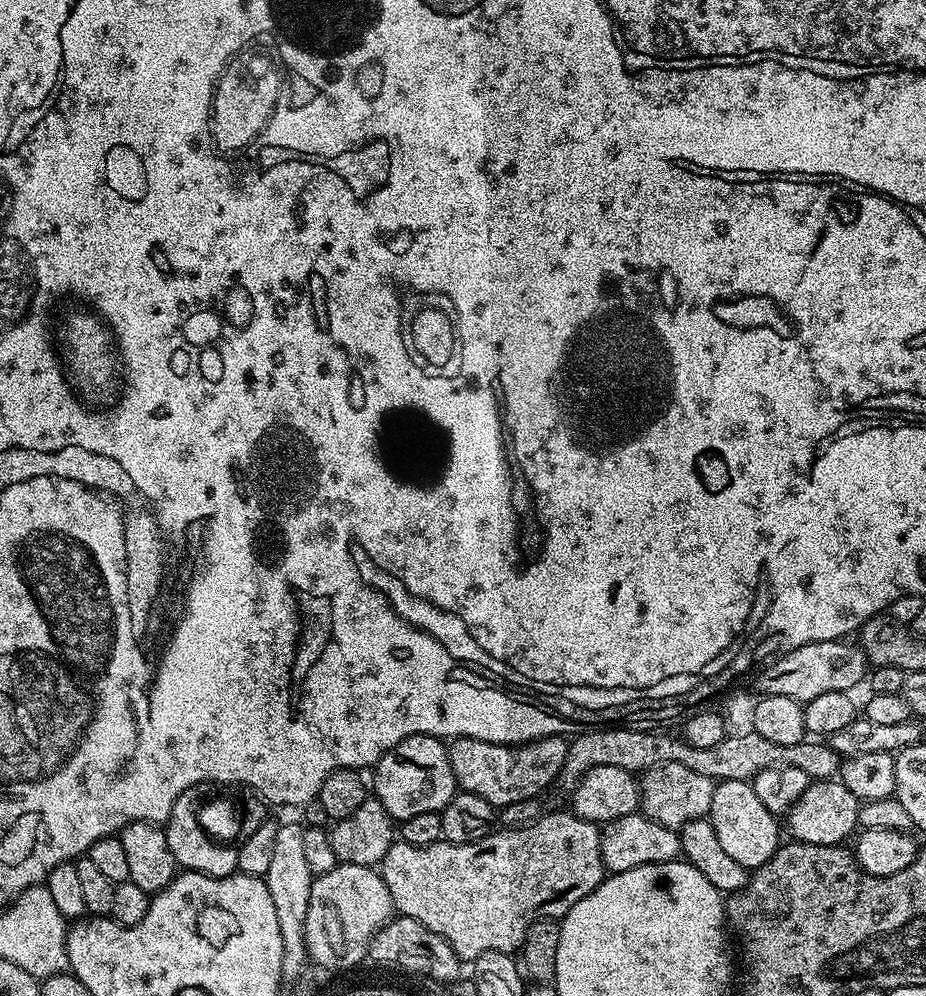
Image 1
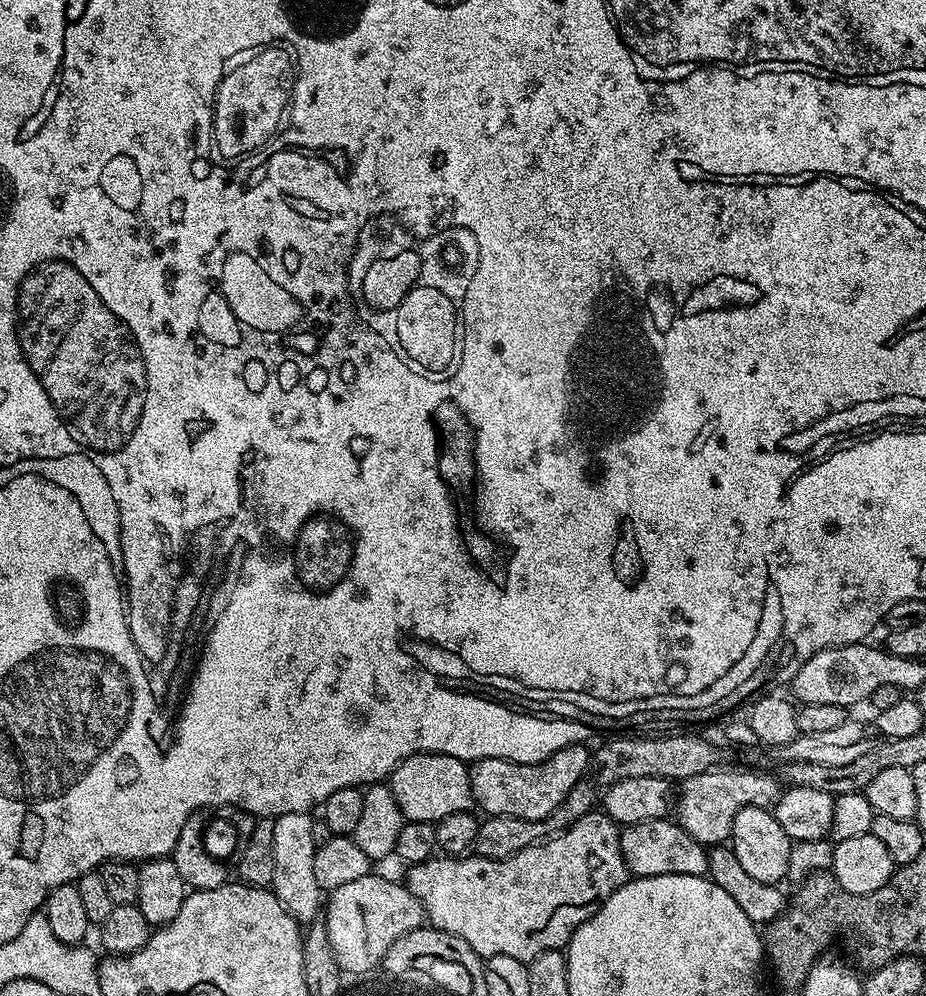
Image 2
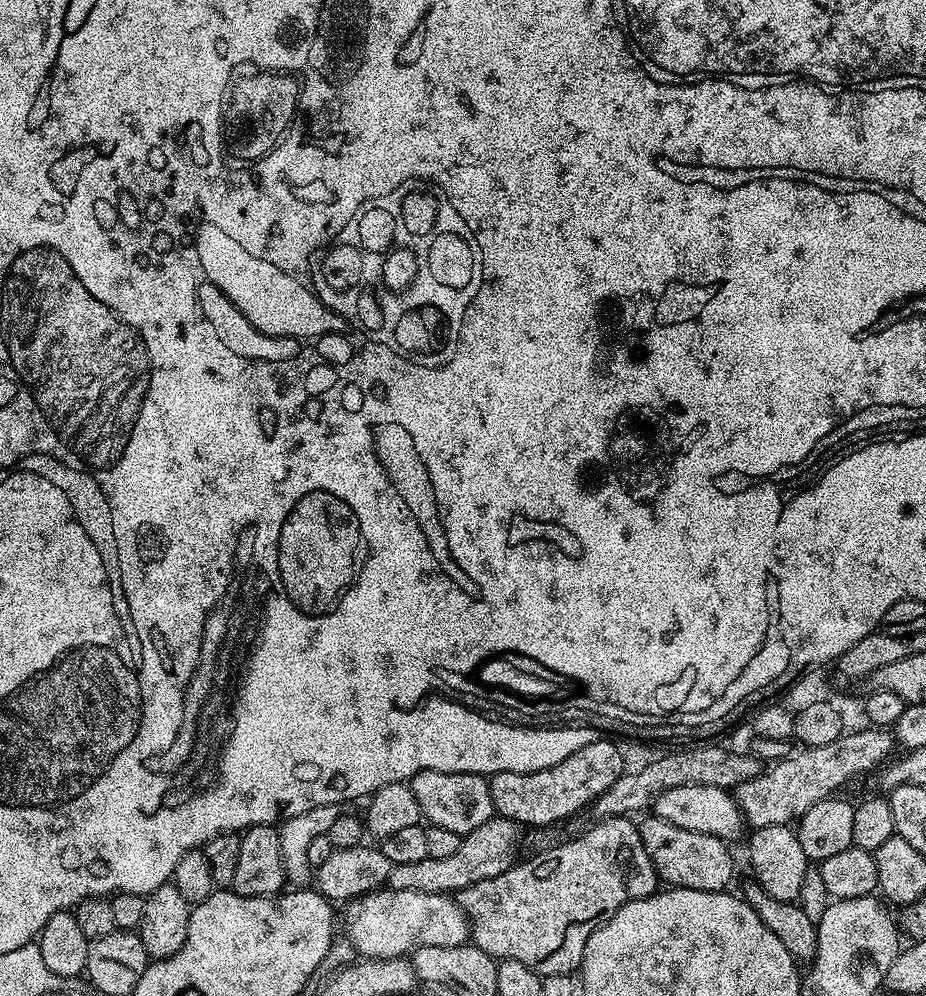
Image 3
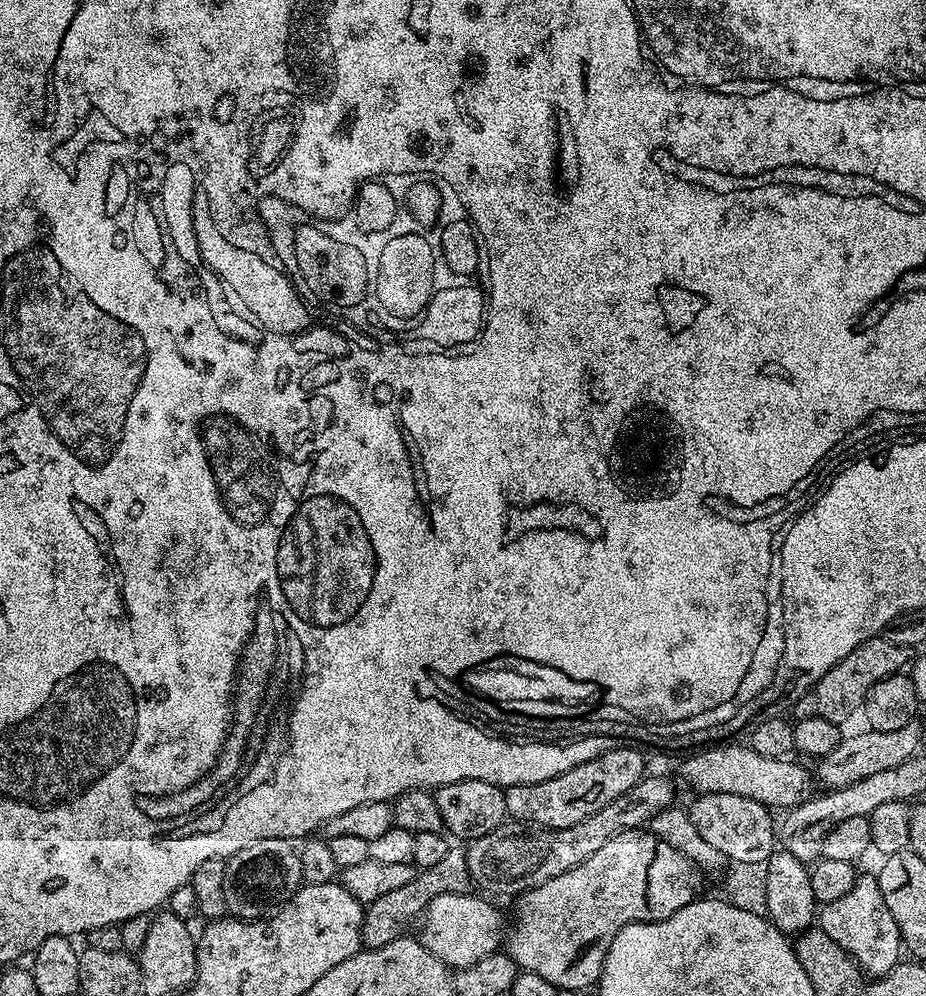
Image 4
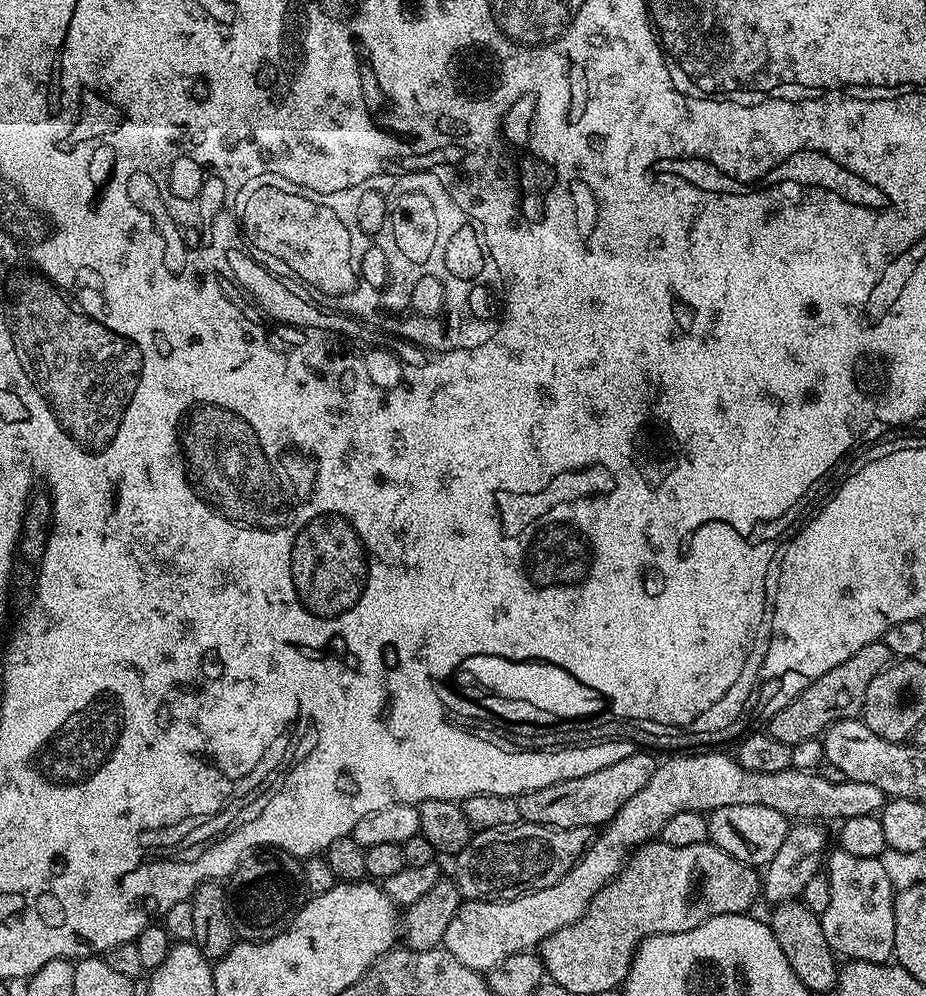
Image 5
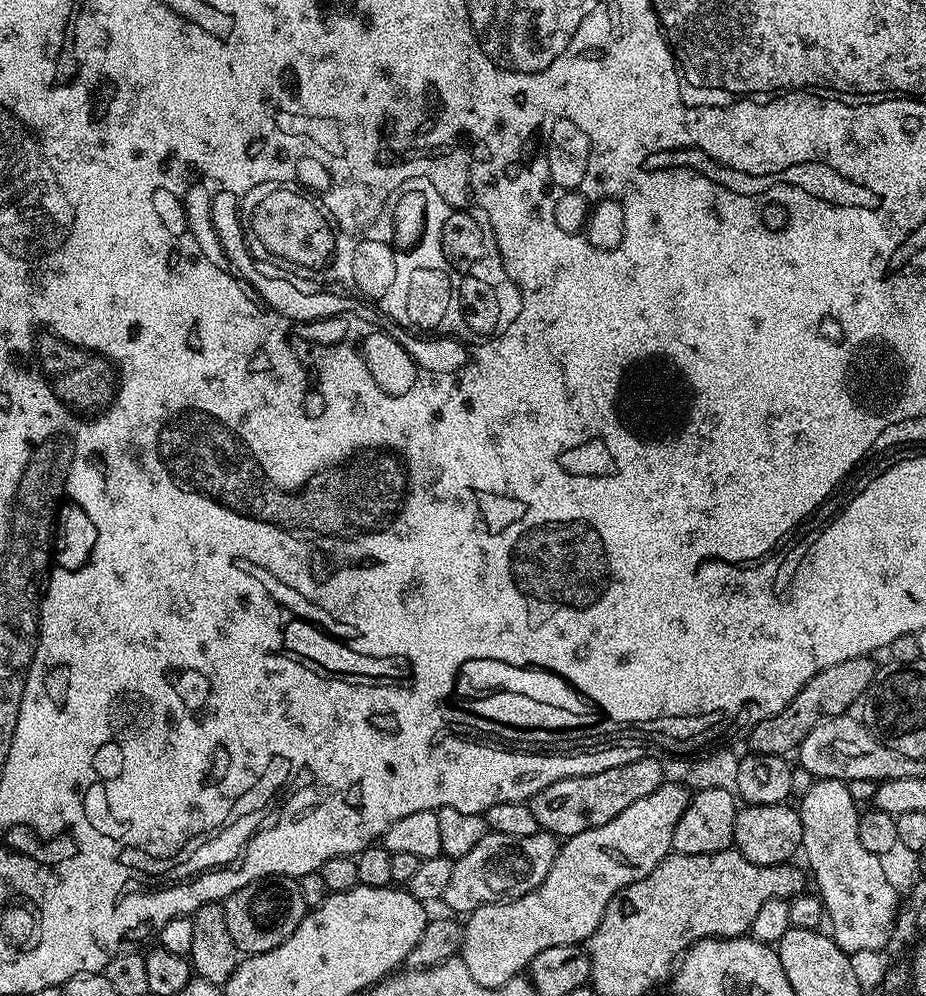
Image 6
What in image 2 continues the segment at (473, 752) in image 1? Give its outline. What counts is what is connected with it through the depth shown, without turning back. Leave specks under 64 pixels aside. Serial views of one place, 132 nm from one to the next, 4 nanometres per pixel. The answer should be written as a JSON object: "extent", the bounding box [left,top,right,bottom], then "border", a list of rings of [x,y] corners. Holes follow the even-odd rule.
{"extent":[468,743,590,820],"border":[[[583,743],[570,744],[539,764],[515,764],[512,760],[502,758],[475,761],[468,770],[475,807],[489,817],[513,816],[528,820],[547,818],[574,786],[585,779],[584,771],[588,766],[590,768],[590,752],[586,749]]]}

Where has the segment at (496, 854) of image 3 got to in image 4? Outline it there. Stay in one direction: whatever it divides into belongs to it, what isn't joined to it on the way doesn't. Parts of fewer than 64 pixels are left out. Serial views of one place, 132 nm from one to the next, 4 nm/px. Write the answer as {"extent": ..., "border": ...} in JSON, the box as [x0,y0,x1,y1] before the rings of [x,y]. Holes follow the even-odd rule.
{"extent":[361,846,473,949],"border":[[[460,846],[449,847],[445,857],[437,865],[417,871],[415,878],[406,886],[392,891],[389,896],[382,895],[372,904],[367,905],[361,936],[364,948],[378,949],[403,935],[412,920],[416,919],[417,921],[423,915],[429,902],[439,894],[460,894],[471,891],[473,883],[468,870],[467,851],[463,847],[456,847]]]}

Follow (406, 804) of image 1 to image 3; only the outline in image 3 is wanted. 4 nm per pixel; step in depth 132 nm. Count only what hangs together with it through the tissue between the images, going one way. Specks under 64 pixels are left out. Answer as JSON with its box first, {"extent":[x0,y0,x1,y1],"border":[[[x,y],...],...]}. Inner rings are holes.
{"extent":[410,770,494,838],"border":[[[422,770],[412,776],[410,787],[414,798],[418,800],[421,817],[427,823],[454,830],[461,838],[468,832],[477,830],[478,826],[494,815],[488,780],[473,772]]]}

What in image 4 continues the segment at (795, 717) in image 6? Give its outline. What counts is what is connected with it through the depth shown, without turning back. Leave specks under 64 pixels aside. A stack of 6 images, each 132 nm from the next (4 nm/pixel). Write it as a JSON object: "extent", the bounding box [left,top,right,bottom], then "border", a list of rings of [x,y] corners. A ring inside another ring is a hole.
{"extent":[795,634,909,722],"border":[[[882,634],[870,638],[859,644],[854,650],[850,650],[850,654],[846,654],[846,658],[842,658],[842,662],[838,662],[829,672],[822,674],[818,683],[795,701],[795,715],[799,718],[817,716],[818,718],[844,722],[844,719],[855,708],[857,711],[863,705],[864,696],[870,690],[870,686],[874,686],[874,682],[887,676],[897,675],[901,670],[907,669],[909,664],[909,648],[894,646],[894,642],[890,642]]]}

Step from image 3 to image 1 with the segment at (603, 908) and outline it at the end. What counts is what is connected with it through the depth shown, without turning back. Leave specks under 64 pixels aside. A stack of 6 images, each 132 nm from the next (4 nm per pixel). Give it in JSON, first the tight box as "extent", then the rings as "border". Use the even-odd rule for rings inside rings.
{"extent":[378,810,606,962],"border":[[[548,810],[529,824],[517,827],[501,827],[499,830],[489,832],[488,835],[483,836],[480,840],[466,842],[465,844],[452,844],[449,840],[442,838],[430,846],[410,846],[406,841],[397,839],[386,850],[386,854],[380,860],[378,871],[380,877],[386,882],[386,890],[390,890],[392,907],[399,915],[409,916],[418,922],[422,922],[422,926],[426,926],[434,934],[446,938],[454,950],[454,954],[459,956],[461,961],[474,962],[487,952],[515,953],[515,948],[517,951],[523,945],[532,921],[563,918],[570,910],[570,906],[574,906],[574,902],[586,898],[586,894],[593,892],[604,881],[606,869],[602,862],[600,834],[601,829],[597,825],[590,820],[583,820],[571,810],[565,810],[565,812],[550,812]]]}

